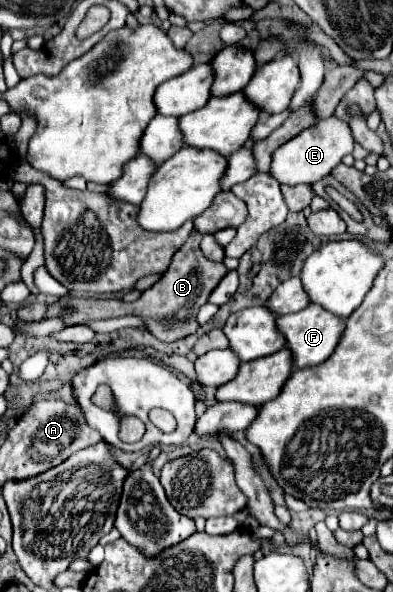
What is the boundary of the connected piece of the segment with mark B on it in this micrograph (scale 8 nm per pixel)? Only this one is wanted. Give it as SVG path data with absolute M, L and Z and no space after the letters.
M197 229L191 231L187 243L173 255L173 261L165 275L145 293L135 303L125 303L125 301L87 301L87 299L69 299L69 305L75 307L73 313L63 313L63 319L67 325L79 325L91 319L109 319L109 317L123 317L123 315L137 315L145 321L145 327L149 329L151 335L155 335L163 343L173 343L179 341L191 333L197 331L197 311L201 305L207 303L213 287L227 275L227 267L223 263L215 263L207 259L201 249L201 233Z

